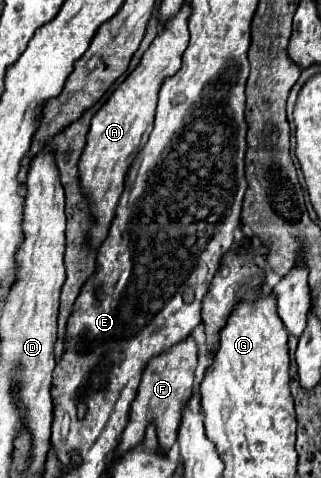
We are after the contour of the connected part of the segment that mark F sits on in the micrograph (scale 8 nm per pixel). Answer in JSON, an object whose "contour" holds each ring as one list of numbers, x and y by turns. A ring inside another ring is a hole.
{"contour":[[193,337,177,343,169,351,161,353,157,359,149,361,149,365,143,371,143,379,141,379,141,385,137,389,137,397,131,405,131,419,129,419,129,423,121,435,121,441,113,453,115,459,129,453,131,449,135,449,143,441,149,425,155,425,159,453,165,455,171,449,171,445,177,441,177,431,179,431,179,423,183,417,183,407,193,393,195,367,197,367,197,345,195,345]]}

